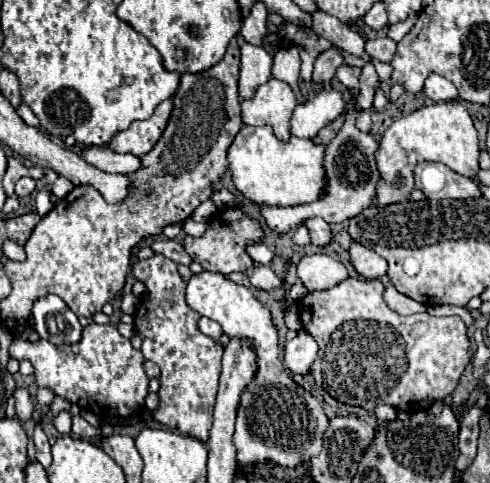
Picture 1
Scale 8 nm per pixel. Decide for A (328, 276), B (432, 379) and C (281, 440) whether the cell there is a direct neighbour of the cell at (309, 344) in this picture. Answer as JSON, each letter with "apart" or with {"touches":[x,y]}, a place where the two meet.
{"A":"apart","B":{"touches":[317,345]},"C":{"touches":[286,365]}}

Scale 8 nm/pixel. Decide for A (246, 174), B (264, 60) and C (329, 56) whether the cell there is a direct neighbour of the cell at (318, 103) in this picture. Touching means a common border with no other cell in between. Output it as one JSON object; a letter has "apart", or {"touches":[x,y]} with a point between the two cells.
{"A":{"touches":[302,137]},"B":"apart","C":{"touches":[324,85]}}

